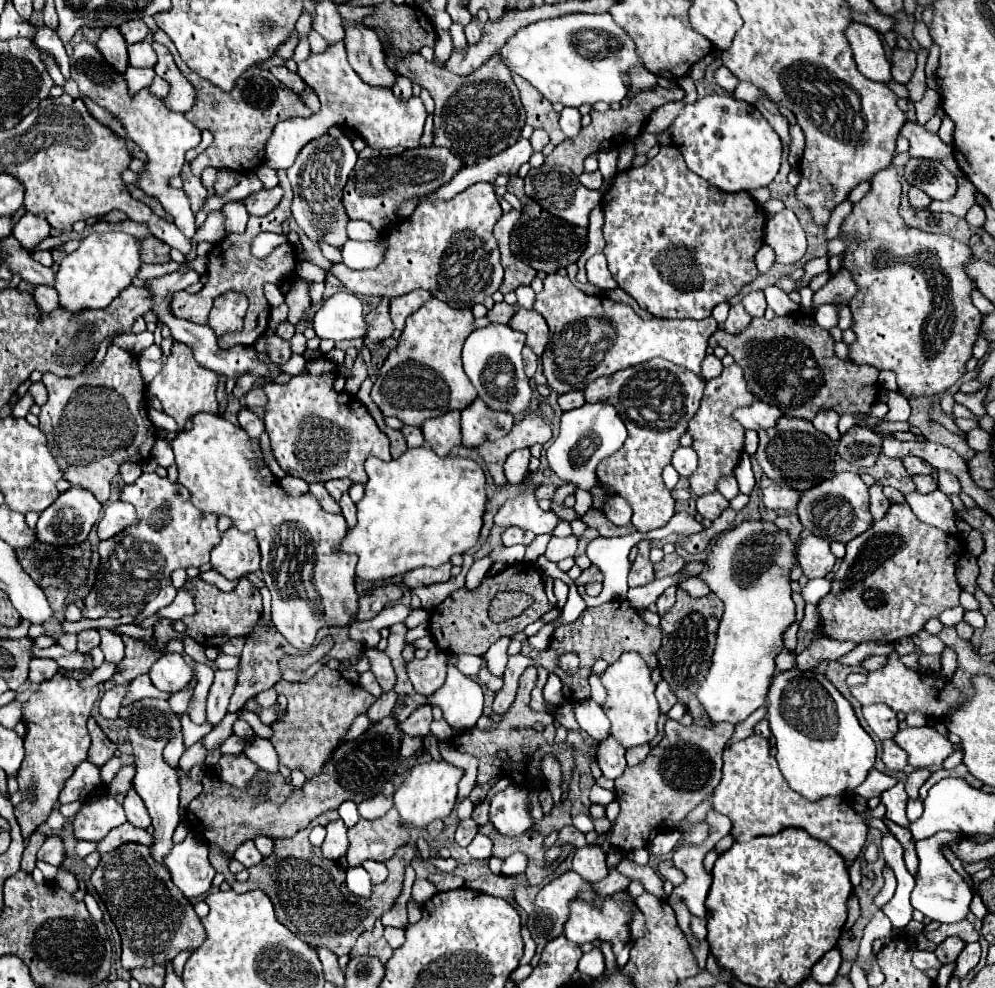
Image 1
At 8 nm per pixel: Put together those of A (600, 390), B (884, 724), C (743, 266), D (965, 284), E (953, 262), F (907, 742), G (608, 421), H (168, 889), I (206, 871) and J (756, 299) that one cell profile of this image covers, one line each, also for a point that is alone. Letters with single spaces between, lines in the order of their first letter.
A
B
C
D E
F
G
H
I
J

